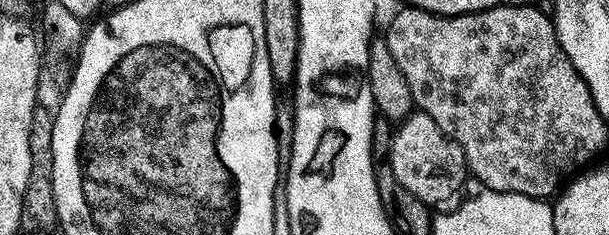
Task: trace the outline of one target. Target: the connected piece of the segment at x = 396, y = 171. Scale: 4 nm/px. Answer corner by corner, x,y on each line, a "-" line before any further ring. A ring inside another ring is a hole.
412,112
395,127
386,161
392,165
392,175
398,184
429,204
450,201
470,178
462,148
423,112

